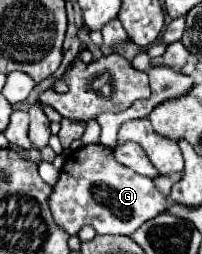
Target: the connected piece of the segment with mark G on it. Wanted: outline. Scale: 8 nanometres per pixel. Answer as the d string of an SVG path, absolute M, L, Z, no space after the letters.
M84 145L76 151L72 151L66 157L58 183L54 185L54 189L48 197L48 205L50 205L54 221L68 235L78 235L78 231L84 225L90 225L98 235L132 235L142 223L160 215L168 207L166 201L168 201L168 197L158 193L152 179L146 179L146 177L134 173L130 167L122 167L122 163L118 163L114 159L112 149L108 149L104 145Z

